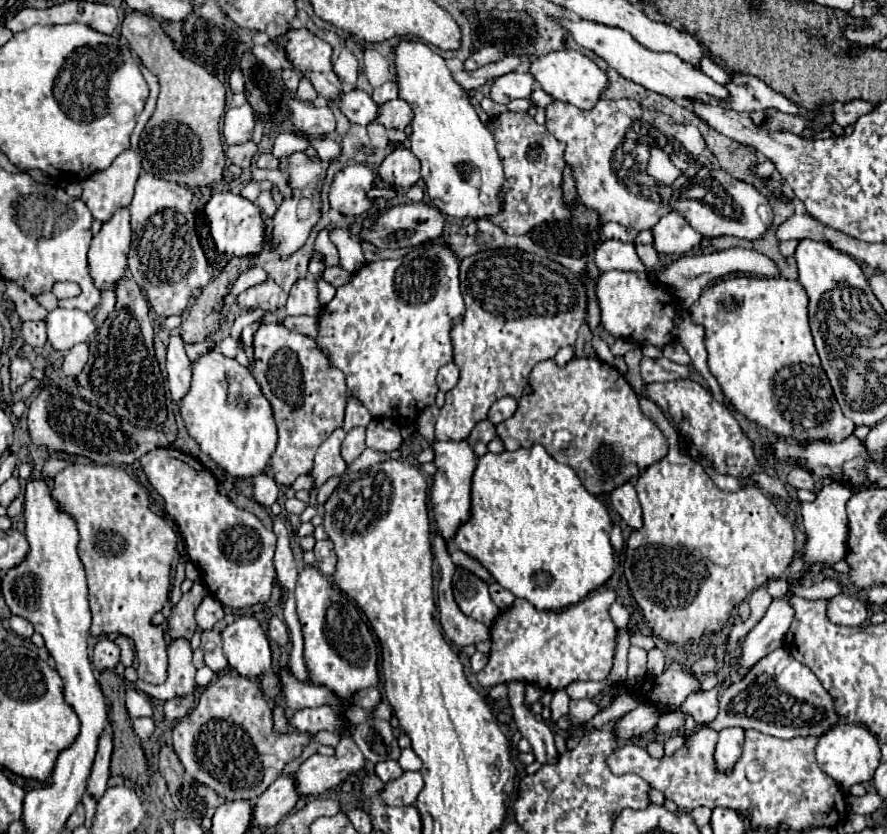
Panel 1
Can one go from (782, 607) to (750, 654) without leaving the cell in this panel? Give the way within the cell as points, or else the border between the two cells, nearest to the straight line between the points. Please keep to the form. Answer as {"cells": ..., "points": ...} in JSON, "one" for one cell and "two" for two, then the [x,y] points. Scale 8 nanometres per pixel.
{"cells":"one","points":[[775,632]]}

